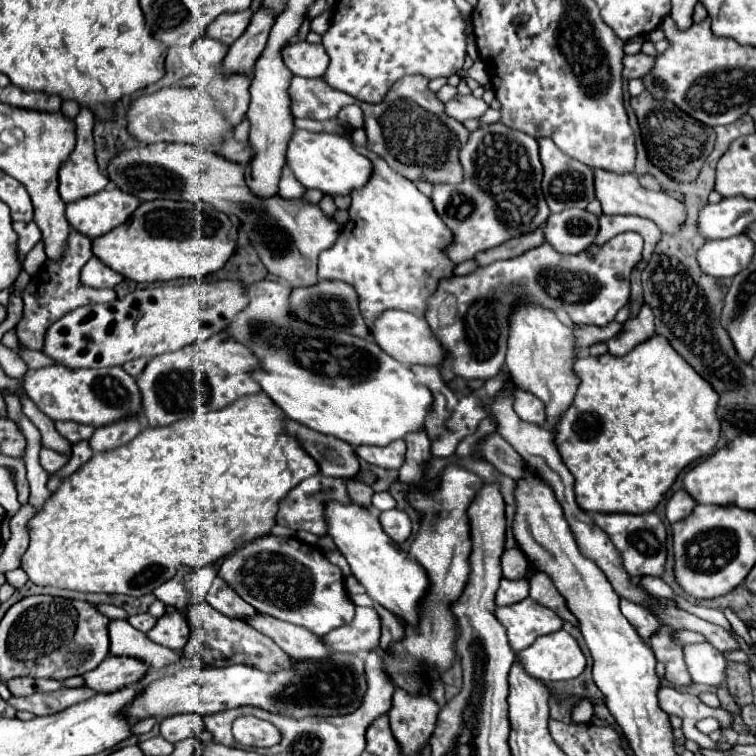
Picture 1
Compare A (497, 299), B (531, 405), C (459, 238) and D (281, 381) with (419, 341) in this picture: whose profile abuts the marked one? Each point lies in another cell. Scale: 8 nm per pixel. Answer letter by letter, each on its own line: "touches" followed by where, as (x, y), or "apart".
A: touches (434, 338)
B: apart
C: apart
D: touches (388, 352)

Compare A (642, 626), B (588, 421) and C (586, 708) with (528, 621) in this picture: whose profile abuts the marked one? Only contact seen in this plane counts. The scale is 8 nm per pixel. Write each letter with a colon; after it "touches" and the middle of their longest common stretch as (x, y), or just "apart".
A: apart
B: apart
C: apart

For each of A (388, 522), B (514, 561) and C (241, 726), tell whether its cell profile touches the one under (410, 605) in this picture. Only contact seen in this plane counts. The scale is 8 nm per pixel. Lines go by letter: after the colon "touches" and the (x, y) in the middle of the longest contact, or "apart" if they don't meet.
A: touches (385, 531)
B: apart
C: apart

